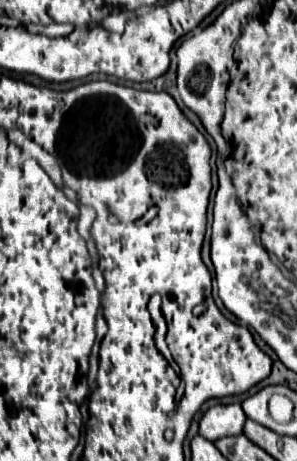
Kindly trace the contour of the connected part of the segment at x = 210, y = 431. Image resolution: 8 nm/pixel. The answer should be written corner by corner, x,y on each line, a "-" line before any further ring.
219,404
205,412
205,416
199,422
199,434
215,442
225,436
241,434
245,420
247,416
241,404

